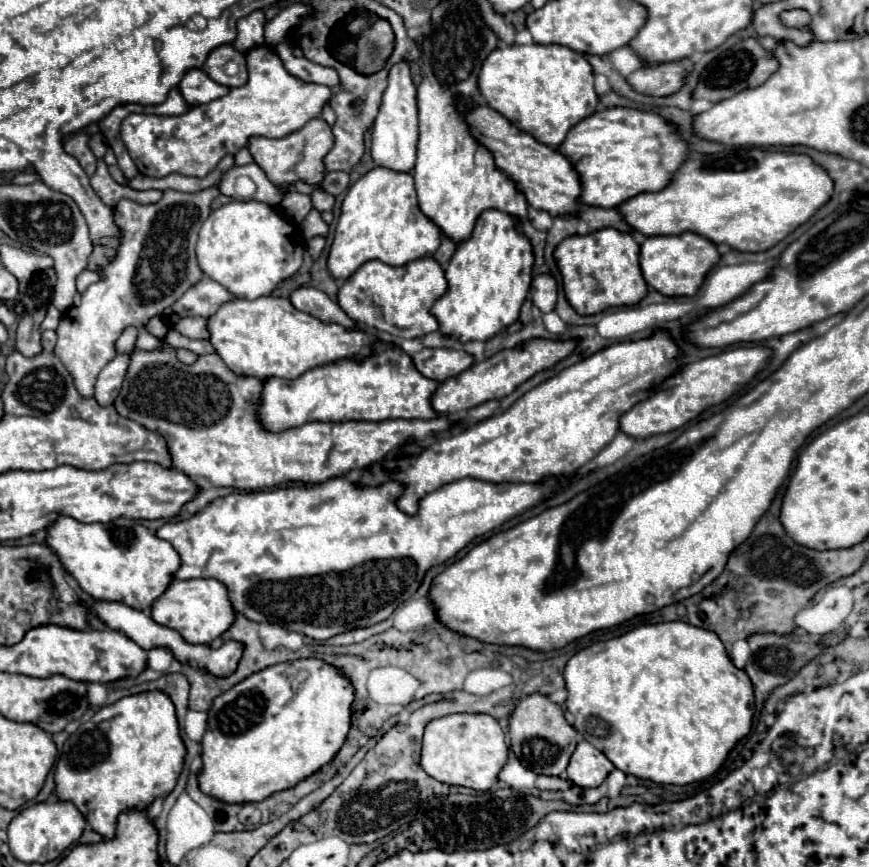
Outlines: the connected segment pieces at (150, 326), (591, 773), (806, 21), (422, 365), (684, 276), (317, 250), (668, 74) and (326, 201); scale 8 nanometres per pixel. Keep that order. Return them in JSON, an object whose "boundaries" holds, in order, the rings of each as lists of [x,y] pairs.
{"boundaries":[[[[155,316],[145,326],[146,330],[153,336],[157,336],[157,338],[163,338],[165,334],[167,334],[167,324],[165,324],[165,320],[161,318],[161,316]]],[[[581,740],[569,760],[567,776],[577,786],[593,788],[599,786],[613,768],[615,766],[607,760],[607,756],[603,756],[603,752],[599,752],[587,740]]],[[[801,8],[783,10],[783,12],[779,14],[779,20],[781,20],[787,28],[799,28],[799,30],[809,28],[809,24],[811,24],[809,12],[807,12],[807,10],[801,10]]],[[[423,348],[411,356],[415,368],[429,380],[443,382],[473,364],[473,356],[451,348]]],[[[693,232],[679,236],[649,236],[641,244],[641,272],[649,286],[665,296],[693,296],[701,288],[707,272],[719,262],[717,246]]],[[[317,236],[315,240],[309,240],[309,242],[307,242],[307,252],[311,254],[313,260],[317,260],[317,258],[321,256],[323,248],[325,248],[325,238],[321,238],[321,236]]],[[[681,60],[681,62],[669,62],[669,64],[657,64],[657,66],[645,66],[633,74],[627,76],[627,82],[643,94],[651,96],[667,96],[681,88],[685,74],[691,70],[693,62]]],[[[315,190],[311,194],[311,200],[313,200],[313,206],[315,210],[323,212],[323,210],[333,210],[333,204],[335,204],[335,198],[331,194],[327,194],[325,190]]]]}

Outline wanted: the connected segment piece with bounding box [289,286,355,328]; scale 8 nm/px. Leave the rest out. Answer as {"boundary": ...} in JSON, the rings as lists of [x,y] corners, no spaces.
{"boundary":[[[309,286],[295,288],[289,294],[289,300],[297,310],[307,312],[311,316],[317,316],[323,322],[337,322],[347,328],[355,326],[353,320],[339,308],[339,304],[333,302],[325,292],[321,292],[317,288],[309,288]]]}

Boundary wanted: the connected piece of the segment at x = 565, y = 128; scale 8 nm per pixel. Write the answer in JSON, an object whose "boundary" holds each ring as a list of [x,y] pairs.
{"boundary":[[[513,44],[493,50],[479,72],[479,90],[487,106],[551,148],[559,148],[567,132],[591,116],[599,104],[591,64],[583,54],[559,44]]]}

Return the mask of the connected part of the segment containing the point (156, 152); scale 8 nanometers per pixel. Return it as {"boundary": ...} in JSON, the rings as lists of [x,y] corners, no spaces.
{"boundary":[[[259,46],[247,52],[247,64],[249,64],[249,82],[231,88],[227,96],[217,98],[207,104],[191,106],[181,116],[155,116],[155,114],[129,114],[121,124],[121,138],[137,164],[139,172],[153,178],[163,178],[167,174],[179,172],[185,176],[197,176],[205,178],[227,154],[237,154],[249,140],[249,136],[265,136],[265,138],[283,138],[299,128],[303,128],[309,120],[319,118],[325,104],[331,100],[331,88],[323,84],[309,84],[299,80],[297,76],[291,76],[285,68],[281,58],[271,50],[269,46]]]}

